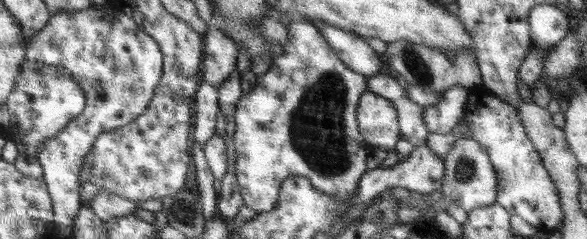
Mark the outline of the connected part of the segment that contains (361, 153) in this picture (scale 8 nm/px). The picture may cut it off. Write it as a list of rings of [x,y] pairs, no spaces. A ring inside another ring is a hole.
[[[308,20],[291,21],[283,49],[283,54],[273,59],[265,74],[257,78],[253,90],[241,97],[234,111],[235,180],[244,205],[257,213],[272,211],[278,205],[283,181],[294,176],[307,179],[323,196],[347,204],[353,201],[355,189],[368,171],[368,144],[357,126],[357,107],[361,95],[368,91],[366,77],[347,67],[327,44],[325,36]]]

